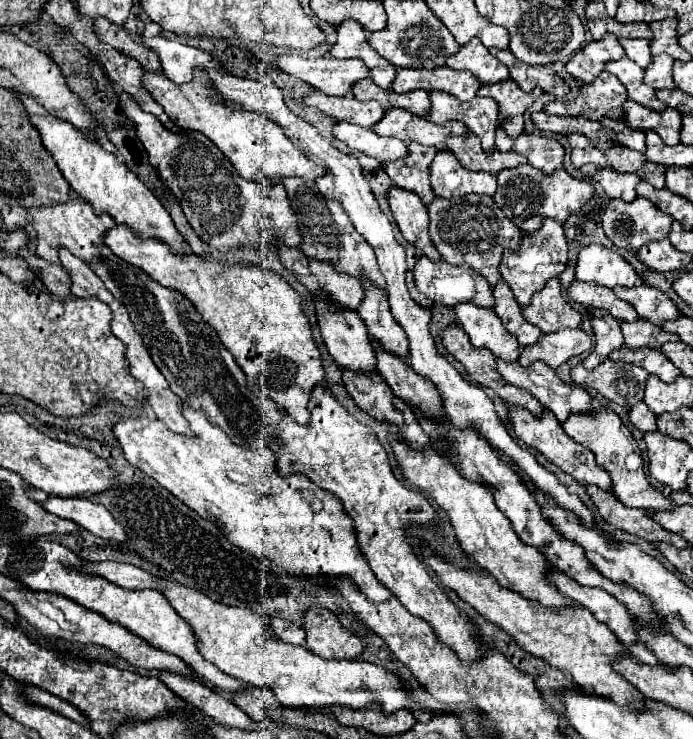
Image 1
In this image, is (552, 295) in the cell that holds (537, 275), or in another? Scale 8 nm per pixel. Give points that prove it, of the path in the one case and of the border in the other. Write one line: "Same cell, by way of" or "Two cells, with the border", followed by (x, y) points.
Two cells, with the border (521, 307), (530, 304), (532, 296), (536, 295), (536, 292), (539, 292), (542, 288), (544, 288), (546, 282), (549, 279), (558, 277)

